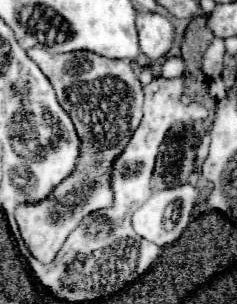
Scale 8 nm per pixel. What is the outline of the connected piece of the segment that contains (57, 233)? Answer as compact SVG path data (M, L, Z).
M32 48L28 50L28 56L50 80L60 106L72 118L80 138L80 156L74 172L66 176L48 198L16 206L16 222L22 240L34 258L48 264L56 258L68 234L82 218L112 206L112 166L142 120L142 84L130 62L104 58L88 50L50 54L42 48Z

